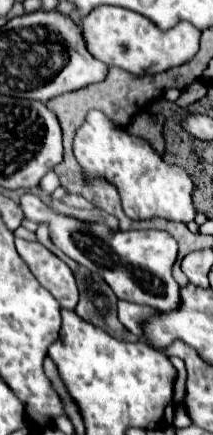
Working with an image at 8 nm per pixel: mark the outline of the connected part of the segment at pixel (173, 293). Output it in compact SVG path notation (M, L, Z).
M25 192L21 208L27 220L49 222L53 244L71 260L97 272L117 294L119 300L145 304L157 310L175 310L179 306L179 284L171 276L171 266L177 258L177 242L165 230L131 230L113 232L105 224L89 224L75 218L55 214L37 194Z

